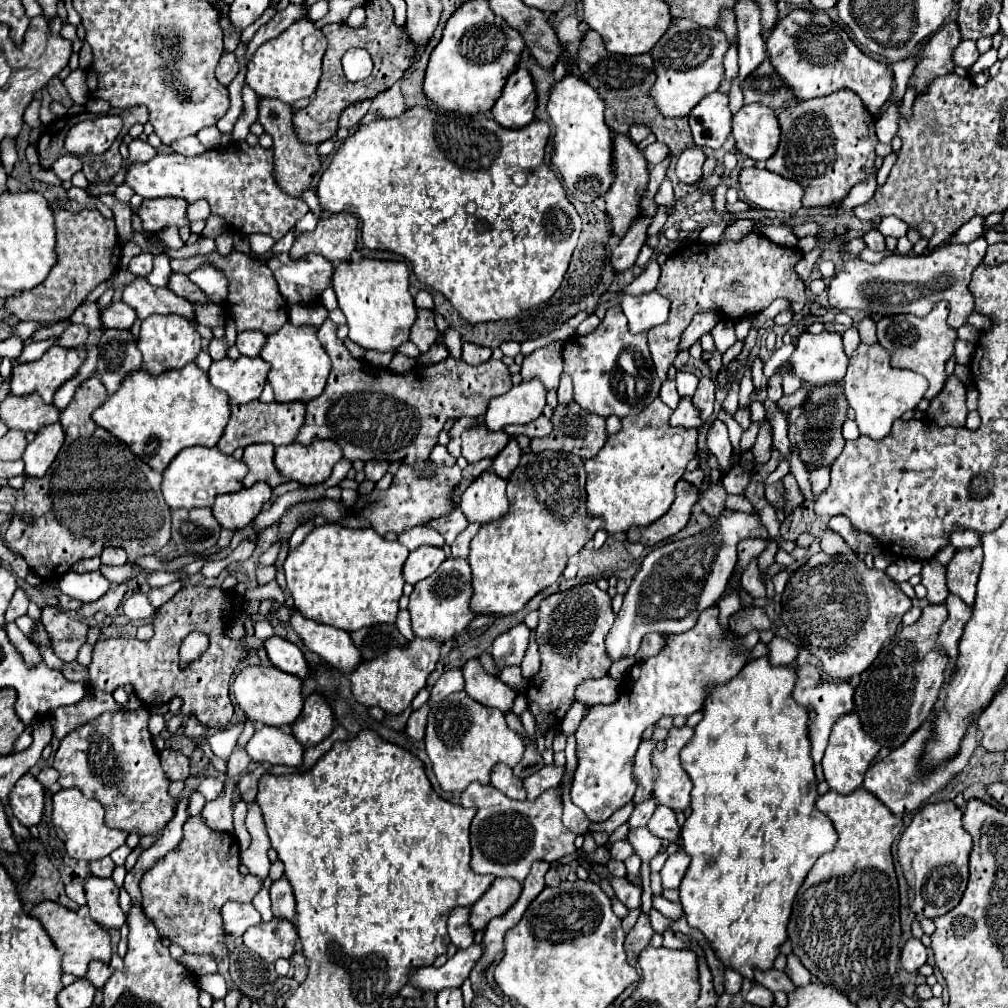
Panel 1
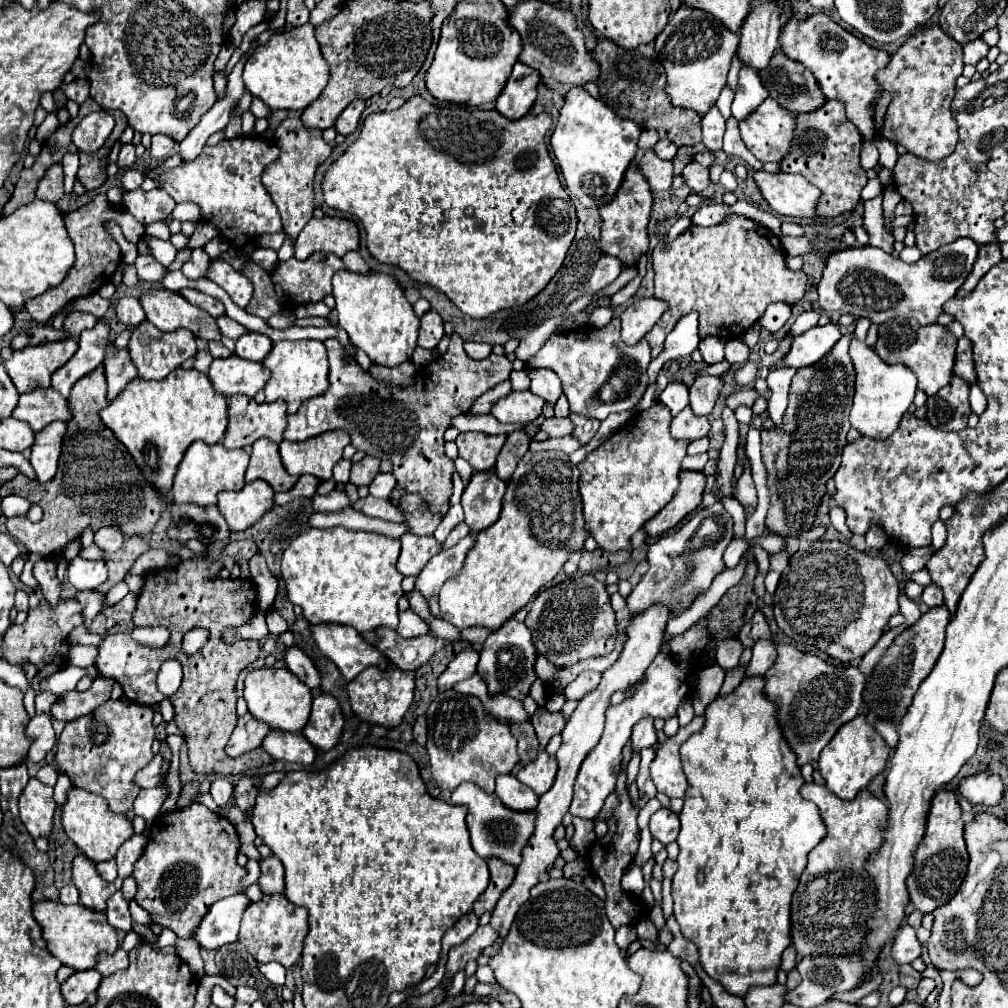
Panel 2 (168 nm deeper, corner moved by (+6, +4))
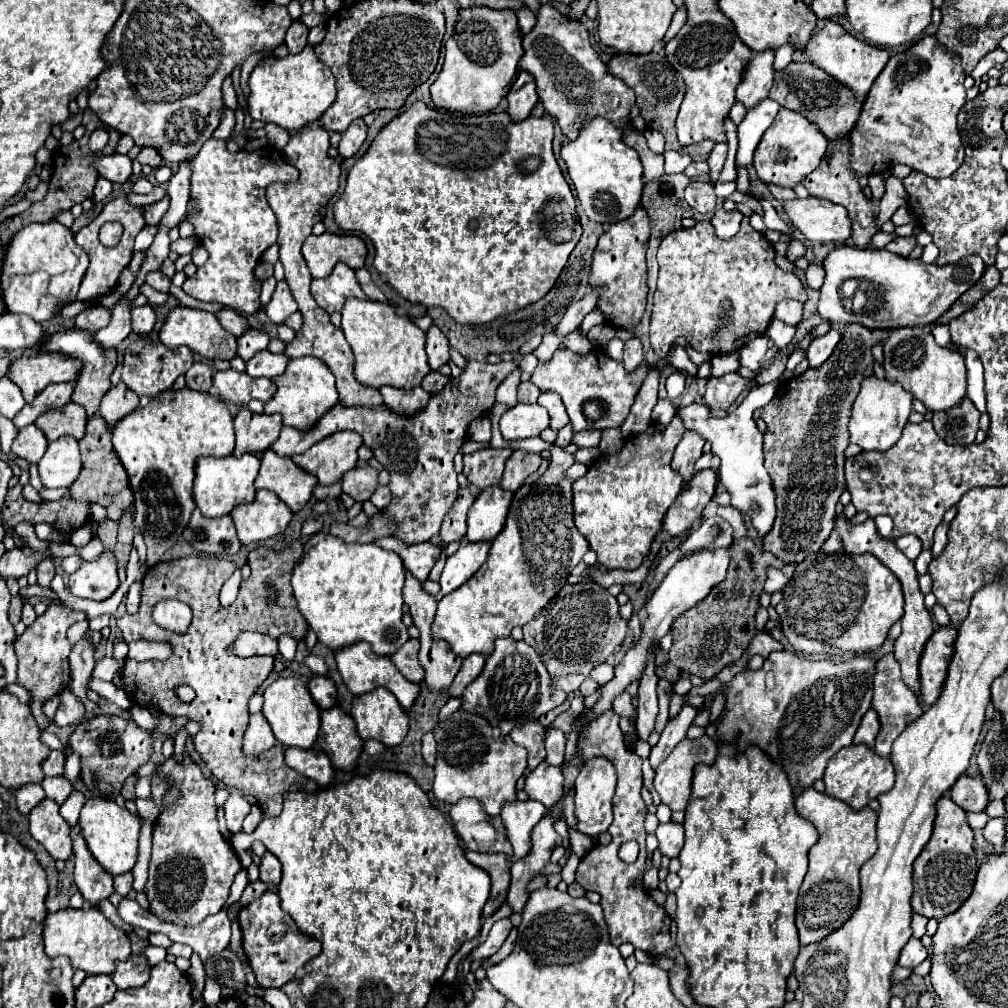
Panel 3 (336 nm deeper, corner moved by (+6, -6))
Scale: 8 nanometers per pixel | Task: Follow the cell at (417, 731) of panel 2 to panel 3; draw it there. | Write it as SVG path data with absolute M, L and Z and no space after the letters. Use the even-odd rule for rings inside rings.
M425 733L425 735L423 735L421 749L423 749L423 759L425 759L425 763L433 767L433 763L435 763L435 753L437 753L437 743L435 743L435 739L433 739L433 733Z

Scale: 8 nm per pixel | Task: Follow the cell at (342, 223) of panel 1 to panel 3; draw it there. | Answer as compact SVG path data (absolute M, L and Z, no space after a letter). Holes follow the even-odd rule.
M309 235L303 243L303 257L313 277L329 275L339 261L351 269L359 269L363 267L365 255L365 243L353 235Z

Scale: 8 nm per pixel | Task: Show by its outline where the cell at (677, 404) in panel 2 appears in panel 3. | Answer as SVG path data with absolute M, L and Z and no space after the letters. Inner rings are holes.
M777 381L767 383L767 385L757 385L749 389L741 405L727 417L713 417L711 411L705 405L691 403L685 407L677 409L677 417L683 421L685 429L695 429L701 433L713 447L713 455L721 459L719 465L719 481L725 487L725 491L731 493L731 505L739 511L745 511L751 519L753 525L759 533L759 537L769 531L775 519L775 503L773 503L773 487L771 479L767 475L767 469L763 467L763 435L759 433L755 421L753 421L753 411L759 407L765 407L777 391Z

